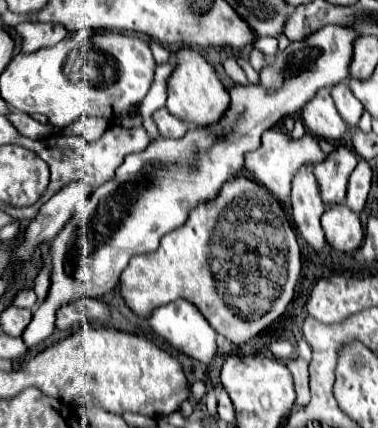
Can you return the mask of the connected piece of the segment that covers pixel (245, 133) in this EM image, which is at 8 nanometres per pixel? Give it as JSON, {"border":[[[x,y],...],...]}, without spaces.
{"border":[[[327,25],[313,33],[303,41],[291,43],[271,65],[261,69],[259,85],[233,85],[229,89],[231,107],[223,115],[223,119],[209,127],[189,129],[181,139],[165,139],[159,137],[151,141],[143,153],[131,153],[125,157],[123,165],[117,169],[115,179],[97,187],[91,199],[75,209],[75,217],[67,221],[63,231],[51,243],[51,287],[45,301],[35,309],[31,323],[23,333],[23,341],[27,347],[45,341],[55,331],[55,313],[59,307],[79,301],[83,297],[103,297],[111,289],[117,287],[119,275],[127,267],[129,259],[139,253],[151,253],[159,247],[159,241],[169,231],[181,227],[187,219],[187,213],[203,201],[209,201],[219,193],[219,187],[243,171],[245,155],[255,151],[261,145],[261,133],[271,129],[285,115],[301,111],[301,107],[315,95],[321,87],[333,87],[349,77],[351,65],[351,45],[359,33],[355,29],[343,29],[341,25]]]}

